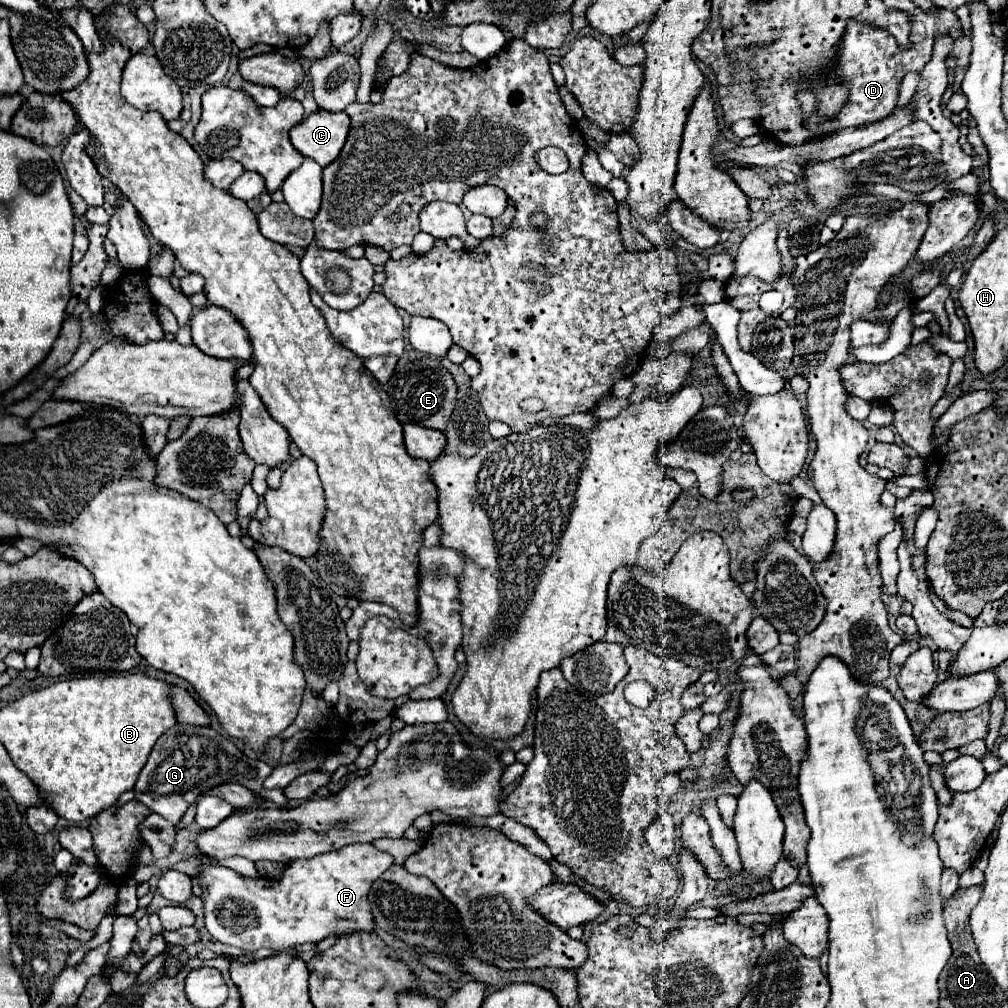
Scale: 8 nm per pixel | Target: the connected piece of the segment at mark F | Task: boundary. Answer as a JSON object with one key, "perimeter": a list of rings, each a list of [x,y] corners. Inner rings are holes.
{"perimeter":[[[345,845],[337,853],[323,853],[309,861],[291,861],[279,881],[271,879],[249,879],[235,873],[219,863],[205,863],[197,875],[203,889],[205,907],[205,929],[217,939],[231,947],[253,953],[261,947],[285,949],[301,943],[317,943],[329,935],[347,935],[355,931],[373,931],[373,915],[369,909],[367,893],[371,883],[381,877],[393,865],[393,857],[373,845]]]}

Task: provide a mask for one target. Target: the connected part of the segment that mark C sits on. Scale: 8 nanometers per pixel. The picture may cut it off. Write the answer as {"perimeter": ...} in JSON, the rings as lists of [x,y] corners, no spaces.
{"perimeter":[[[319,109],[297,123],[289,137],[293,147],[305,155],[315,159],[321,167],[329,165],[337,153],[341,151],[349,131],[349,115],[345,111],[333,113]]]}

